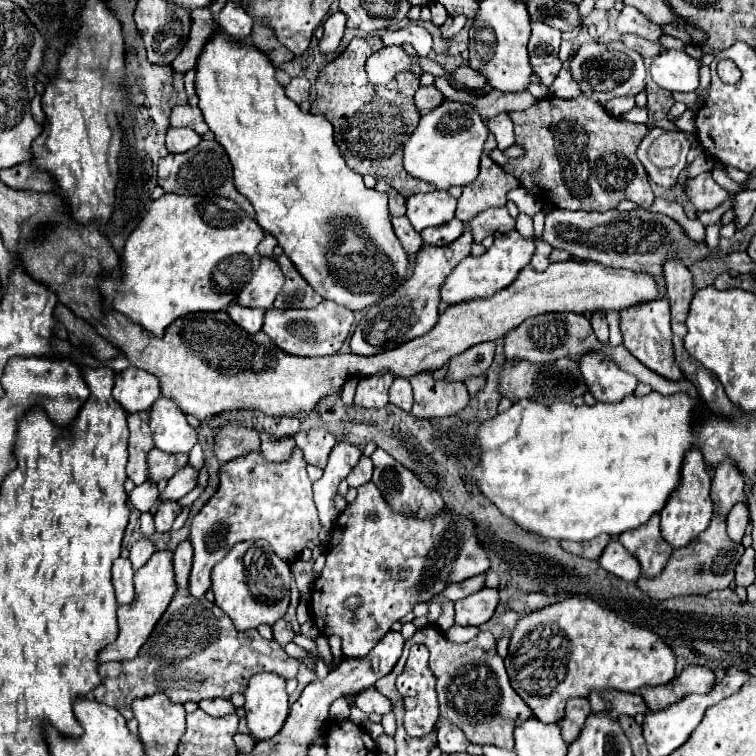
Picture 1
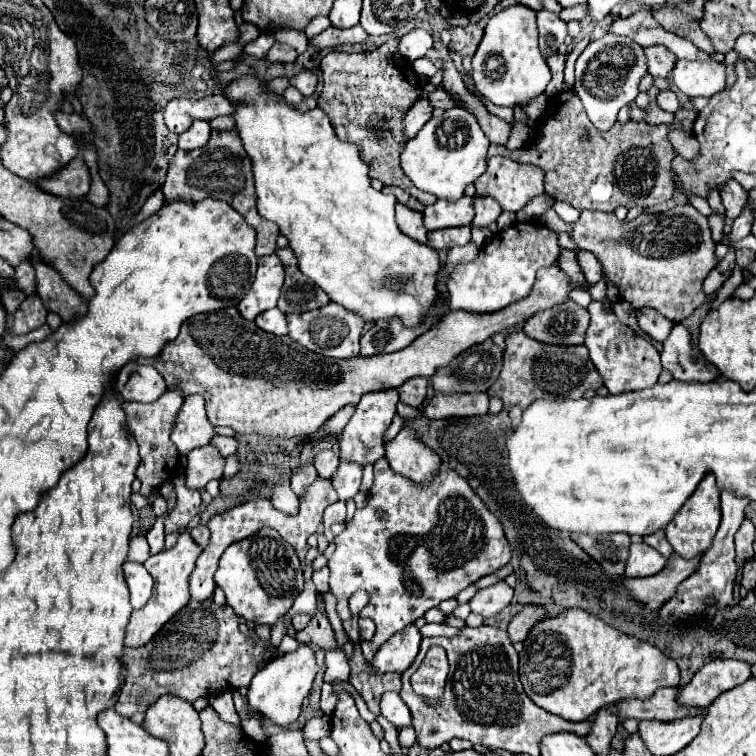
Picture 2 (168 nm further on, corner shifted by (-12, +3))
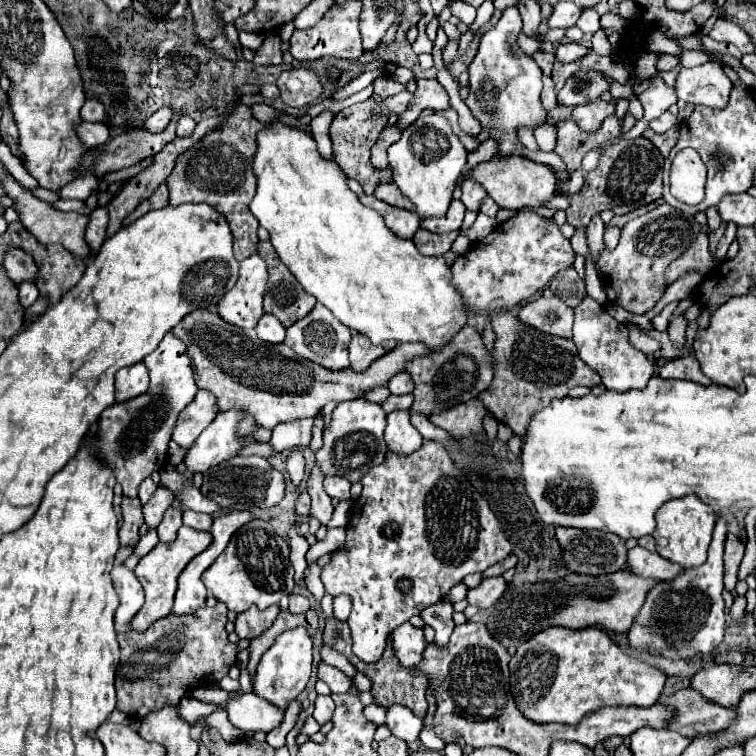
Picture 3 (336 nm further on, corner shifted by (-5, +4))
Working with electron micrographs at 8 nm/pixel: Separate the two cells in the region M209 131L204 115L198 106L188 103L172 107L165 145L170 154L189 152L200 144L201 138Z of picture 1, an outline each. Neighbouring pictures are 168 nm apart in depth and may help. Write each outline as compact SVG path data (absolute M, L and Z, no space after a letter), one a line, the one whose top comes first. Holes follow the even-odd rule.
M188 103L177 104L172 107L169 117L171 128L192 128L200 137L209 131L209 126L204 121L204 115L198 106L190 106Z
M168 127L165 136L165 145L170 154L189 152L200 144L203 138L192 128L171 128Z

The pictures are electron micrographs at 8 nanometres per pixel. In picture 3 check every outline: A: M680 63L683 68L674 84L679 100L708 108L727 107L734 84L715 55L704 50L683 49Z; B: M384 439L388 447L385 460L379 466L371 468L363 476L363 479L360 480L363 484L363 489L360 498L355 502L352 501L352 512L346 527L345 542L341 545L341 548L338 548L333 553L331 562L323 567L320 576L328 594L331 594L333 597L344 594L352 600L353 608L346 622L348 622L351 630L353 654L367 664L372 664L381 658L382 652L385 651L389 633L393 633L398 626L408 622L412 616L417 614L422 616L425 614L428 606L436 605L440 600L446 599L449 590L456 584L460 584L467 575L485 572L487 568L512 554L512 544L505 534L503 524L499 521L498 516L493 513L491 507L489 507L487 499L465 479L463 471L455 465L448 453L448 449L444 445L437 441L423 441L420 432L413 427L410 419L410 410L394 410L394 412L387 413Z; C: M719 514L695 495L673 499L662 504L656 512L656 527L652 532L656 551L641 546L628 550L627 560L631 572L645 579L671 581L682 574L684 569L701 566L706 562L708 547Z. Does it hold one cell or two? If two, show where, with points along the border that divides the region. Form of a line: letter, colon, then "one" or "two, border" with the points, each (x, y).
A: two, border (717, 61), (712, 60), (694, 66), (683, 67)
B: two, border (424, 441), (416, 449), (408, 453), (388, 451)
C: two, border (656, 550), (662, 558), (677, 563), (684, 568)

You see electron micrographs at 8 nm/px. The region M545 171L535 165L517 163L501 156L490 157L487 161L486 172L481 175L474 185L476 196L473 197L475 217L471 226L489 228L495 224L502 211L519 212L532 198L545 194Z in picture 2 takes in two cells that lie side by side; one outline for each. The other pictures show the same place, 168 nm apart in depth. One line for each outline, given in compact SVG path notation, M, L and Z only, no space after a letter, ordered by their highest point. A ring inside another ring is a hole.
M501 156L490 157L487 161L486 172L481 175L474 185L476 196L492 197L500 204L502 211L519 212L532 198L545 194L544 188L545 171L535 165L517 163Z
M475 196L473 197L473 206L475 217L471 226L476 228L489 228L489 225L496 223L496 219L502 213L500 204L497 204L496 200L492 200L492 197Z

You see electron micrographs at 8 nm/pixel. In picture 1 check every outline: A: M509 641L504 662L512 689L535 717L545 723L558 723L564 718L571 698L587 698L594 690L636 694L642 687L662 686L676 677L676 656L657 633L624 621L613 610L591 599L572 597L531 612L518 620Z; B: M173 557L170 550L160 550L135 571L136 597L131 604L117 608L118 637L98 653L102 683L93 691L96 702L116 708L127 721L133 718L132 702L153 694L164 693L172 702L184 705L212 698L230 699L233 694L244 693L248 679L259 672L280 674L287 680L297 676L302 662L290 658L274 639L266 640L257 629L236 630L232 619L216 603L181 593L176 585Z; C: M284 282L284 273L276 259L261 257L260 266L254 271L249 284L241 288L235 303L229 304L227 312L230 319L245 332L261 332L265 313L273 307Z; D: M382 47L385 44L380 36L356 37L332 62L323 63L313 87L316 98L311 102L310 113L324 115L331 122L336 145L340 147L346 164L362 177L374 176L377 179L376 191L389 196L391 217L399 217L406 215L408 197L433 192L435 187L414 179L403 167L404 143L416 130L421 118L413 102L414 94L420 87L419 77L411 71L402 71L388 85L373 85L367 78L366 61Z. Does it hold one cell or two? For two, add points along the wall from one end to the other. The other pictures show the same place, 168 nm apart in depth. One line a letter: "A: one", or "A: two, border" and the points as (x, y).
A: one
B: two, border (178, 590), (133, 657), (99, 663)
C: two, border (235, 303), (244, 307), (263, 307), (266, 309)
D: two, border (377, 179), (383, 178), (406, 198)

